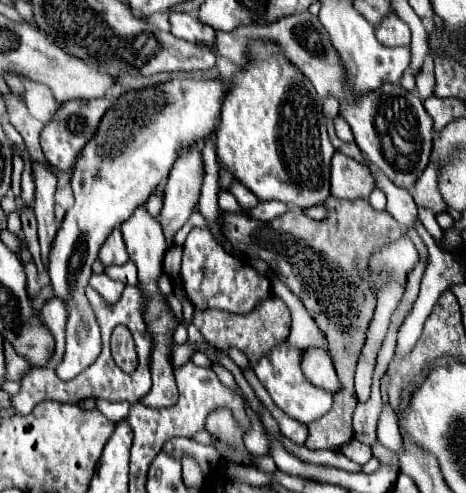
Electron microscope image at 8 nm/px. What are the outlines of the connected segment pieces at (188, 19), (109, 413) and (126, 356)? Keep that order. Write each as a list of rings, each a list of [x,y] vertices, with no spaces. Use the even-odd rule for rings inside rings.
[[[171,13],[171,33],[179,39],[191,41],[191,43],[203,43],[213,47],[215,45],[215,31],[209,25],[203,25],[197,17],[187,13]]]
[[[97,399],[97,409],[113,423],[117,423],[119,419],[125,419],[127,413],[129,413],[129,403],[125,401],[119,401],[119,403],[111,403],[111,401],[105,401],[105,399]]]
[[[115,327],[113,335],[111,335],[111,353],[115,363],[125,371],[131,373],[137,367],[137,355],[135,355],[135,347],[133,347],[133,339],[131,333],[127,331],[127,327]]]

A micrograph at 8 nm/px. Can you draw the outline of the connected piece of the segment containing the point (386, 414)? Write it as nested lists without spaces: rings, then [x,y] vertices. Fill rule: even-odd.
[[[389,403],[382,408],[381,419],[379,419],[377,426],[377,439],[383,447],[387,447],[391,451],[401,449],[401,435],[397,429],[397,417],[395,417],[395,411],[391,409]]]

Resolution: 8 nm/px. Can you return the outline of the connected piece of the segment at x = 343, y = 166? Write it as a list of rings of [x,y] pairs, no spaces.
[[[343,153],[333,155],[331,195],[337,199],[367,199],[375,189],[371,171]]]

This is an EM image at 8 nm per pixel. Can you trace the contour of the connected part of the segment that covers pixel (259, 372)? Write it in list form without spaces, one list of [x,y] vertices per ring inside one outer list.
[[[281,341],[257,361],[254,371],[279,409],[283,409],[289,417],[301,423],[311,423],[331,409],[333,395],[321,387],[311,385],[305,379],[301,371],[301,361],[303,361],[303,349],[289,345],[289,341]]]

